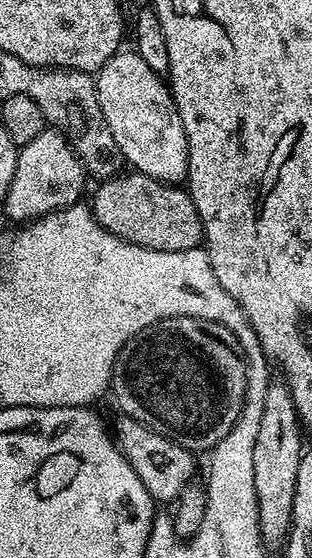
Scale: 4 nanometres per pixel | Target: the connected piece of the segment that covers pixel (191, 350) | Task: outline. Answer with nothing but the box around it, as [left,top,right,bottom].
[110,317,248,453]

